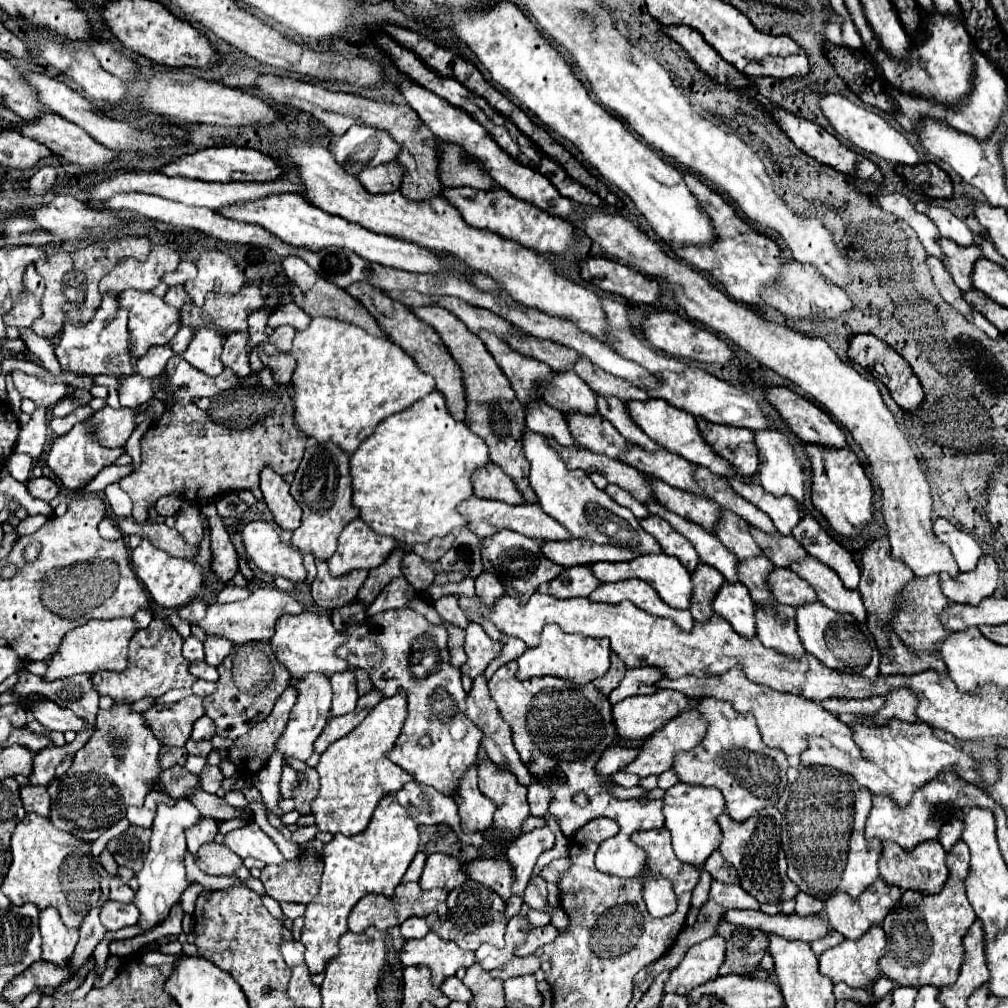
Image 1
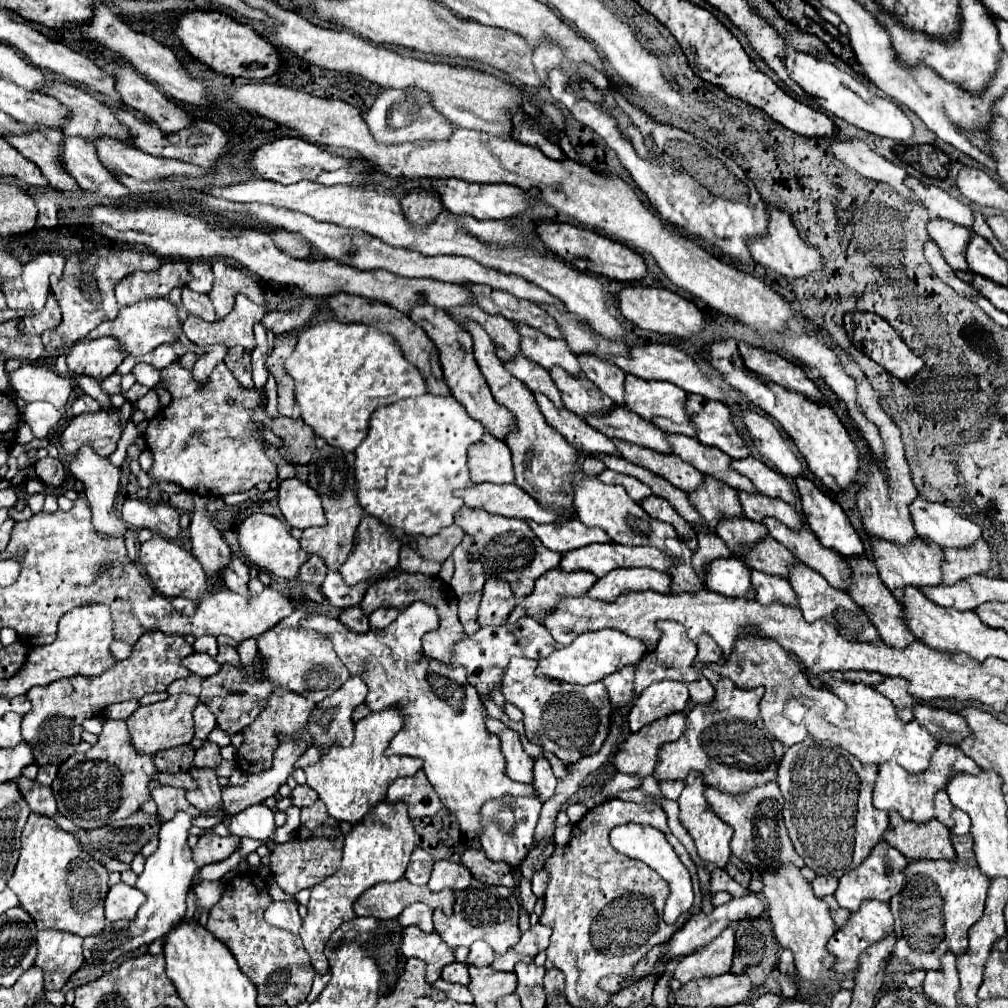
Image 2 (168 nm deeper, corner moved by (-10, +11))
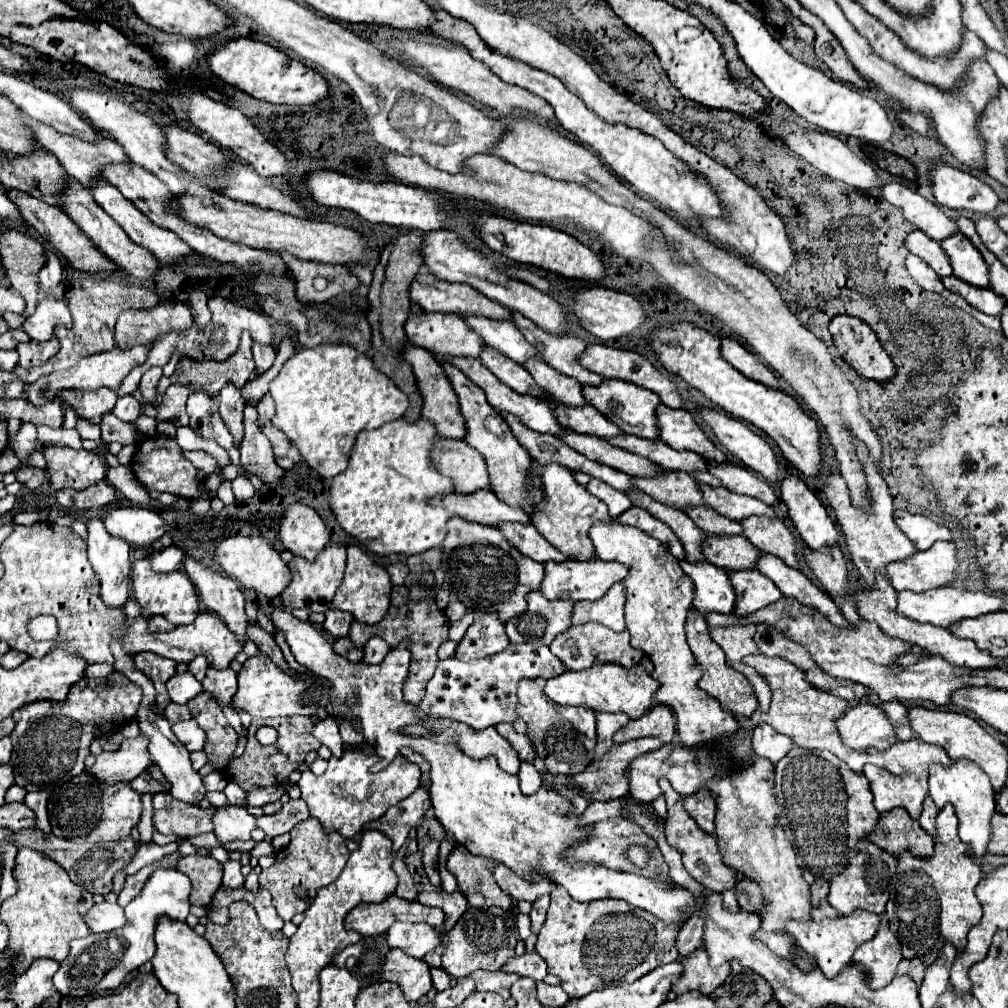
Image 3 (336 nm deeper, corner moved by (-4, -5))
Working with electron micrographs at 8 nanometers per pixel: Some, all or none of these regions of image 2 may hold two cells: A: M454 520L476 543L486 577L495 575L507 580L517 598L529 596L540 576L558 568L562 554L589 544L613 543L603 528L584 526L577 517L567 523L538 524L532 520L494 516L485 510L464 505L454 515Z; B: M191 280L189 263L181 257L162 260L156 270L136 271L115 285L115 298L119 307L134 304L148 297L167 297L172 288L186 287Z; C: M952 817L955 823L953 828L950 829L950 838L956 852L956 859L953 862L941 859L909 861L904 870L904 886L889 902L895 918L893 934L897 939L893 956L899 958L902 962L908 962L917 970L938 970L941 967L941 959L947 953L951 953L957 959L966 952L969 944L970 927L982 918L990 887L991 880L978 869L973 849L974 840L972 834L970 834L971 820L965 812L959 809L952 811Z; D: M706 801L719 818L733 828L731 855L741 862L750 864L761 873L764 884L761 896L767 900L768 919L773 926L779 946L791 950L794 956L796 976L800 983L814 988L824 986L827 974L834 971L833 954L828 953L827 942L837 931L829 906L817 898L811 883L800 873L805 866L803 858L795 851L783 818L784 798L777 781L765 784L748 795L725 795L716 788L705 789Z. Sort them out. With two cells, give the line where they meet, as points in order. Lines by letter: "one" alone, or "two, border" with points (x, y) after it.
A: two, border (527, 521), (531, 531), (546, 547), (561, 554)
B: one
C: one
D: two, border (799, 869), (793, 864), (786, 864), (773, 872), (764, 872), (762, 874)

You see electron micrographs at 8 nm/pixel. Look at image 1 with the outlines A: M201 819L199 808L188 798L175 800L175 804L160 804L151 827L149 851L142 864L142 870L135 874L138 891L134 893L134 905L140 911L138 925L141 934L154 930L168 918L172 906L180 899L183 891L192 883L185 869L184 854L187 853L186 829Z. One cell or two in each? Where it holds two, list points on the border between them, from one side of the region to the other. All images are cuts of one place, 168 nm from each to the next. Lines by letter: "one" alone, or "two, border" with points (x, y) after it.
A: one

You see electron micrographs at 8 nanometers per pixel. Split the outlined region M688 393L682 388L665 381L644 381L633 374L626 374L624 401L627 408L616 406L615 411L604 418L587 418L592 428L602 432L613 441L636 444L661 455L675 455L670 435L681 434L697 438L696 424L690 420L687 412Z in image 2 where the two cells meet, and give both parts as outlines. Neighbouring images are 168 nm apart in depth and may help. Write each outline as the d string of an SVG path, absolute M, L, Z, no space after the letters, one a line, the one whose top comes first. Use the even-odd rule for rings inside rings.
M626 374L625 395L627 409L644 420L656 424L664 432L671 434L681 434L689 438L697 438L698 431L696 424L690 420L687 412L688 393L682 388L665 381L644 381L633 374Z
M616 406L615 411L604 418L587 418L585 421L613 441L617 439L636 444L636 447L644 447L661 455L675 455L669 433L627 408Z

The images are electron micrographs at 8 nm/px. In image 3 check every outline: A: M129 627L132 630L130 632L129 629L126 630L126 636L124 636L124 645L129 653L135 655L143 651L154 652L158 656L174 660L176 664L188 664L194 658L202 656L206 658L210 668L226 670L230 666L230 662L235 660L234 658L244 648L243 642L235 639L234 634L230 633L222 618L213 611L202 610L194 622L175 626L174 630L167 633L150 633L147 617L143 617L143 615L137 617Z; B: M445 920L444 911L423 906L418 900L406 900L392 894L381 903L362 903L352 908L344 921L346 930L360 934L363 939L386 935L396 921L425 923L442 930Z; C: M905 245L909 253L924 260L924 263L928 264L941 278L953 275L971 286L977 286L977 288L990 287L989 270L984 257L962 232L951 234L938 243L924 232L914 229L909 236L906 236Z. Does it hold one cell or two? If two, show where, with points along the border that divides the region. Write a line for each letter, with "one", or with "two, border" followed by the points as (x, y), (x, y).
A: one
B: one
C: two, border (939, 243), (946, 259), (953, 274)

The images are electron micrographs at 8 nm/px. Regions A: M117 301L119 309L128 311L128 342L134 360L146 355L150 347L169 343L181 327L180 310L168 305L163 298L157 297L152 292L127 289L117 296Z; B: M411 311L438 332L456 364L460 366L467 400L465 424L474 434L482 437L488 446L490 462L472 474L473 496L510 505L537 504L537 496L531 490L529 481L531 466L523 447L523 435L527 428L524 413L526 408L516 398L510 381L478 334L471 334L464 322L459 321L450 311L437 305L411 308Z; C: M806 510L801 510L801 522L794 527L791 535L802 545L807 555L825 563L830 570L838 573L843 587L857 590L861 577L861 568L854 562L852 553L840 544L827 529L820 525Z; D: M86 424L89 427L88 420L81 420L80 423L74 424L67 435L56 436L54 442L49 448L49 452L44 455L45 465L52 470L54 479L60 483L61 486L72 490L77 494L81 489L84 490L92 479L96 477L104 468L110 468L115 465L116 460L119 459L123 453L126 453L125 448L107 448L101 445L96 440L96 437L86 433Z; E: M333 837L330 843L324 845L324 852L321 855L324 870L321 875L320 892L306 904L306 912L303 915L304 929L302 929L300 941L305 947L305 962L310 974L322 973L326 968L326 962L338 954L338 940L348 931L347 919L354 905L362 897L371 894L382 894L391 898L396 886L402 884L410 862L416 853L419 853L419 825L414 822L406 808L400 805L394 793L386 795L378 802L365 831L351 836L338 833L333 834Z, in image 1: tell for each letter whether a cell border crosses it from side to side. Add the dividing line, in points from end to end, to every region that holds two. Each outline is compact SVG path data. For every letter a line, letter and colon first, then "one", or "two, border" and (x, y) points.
A: one
B: two, border (490, 462), (495, 462), (514, 481), (525, 502)
C: one
D: one
E: one

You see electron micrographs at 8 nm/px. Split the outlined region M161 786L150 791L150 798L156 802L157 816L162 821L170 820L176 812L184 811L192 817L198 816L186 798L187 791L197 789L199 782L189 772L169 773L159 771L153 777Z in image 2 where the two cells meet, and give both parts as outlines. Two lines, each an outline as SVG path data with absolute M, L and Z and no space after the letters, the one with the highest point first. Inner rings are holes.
M159 771L153 779L157 780L161 785L184 788L187 791L195 790L199 786L196 777L189 772L169 773Z
M161 785L152 789L150 798L156 802L155 804L158 808L157 816L162 821L172 819L176 812L180 811L187 812L192 817L198 816L198 812L189 804L186 794L187 790L184 790L184 788L173 786Z

